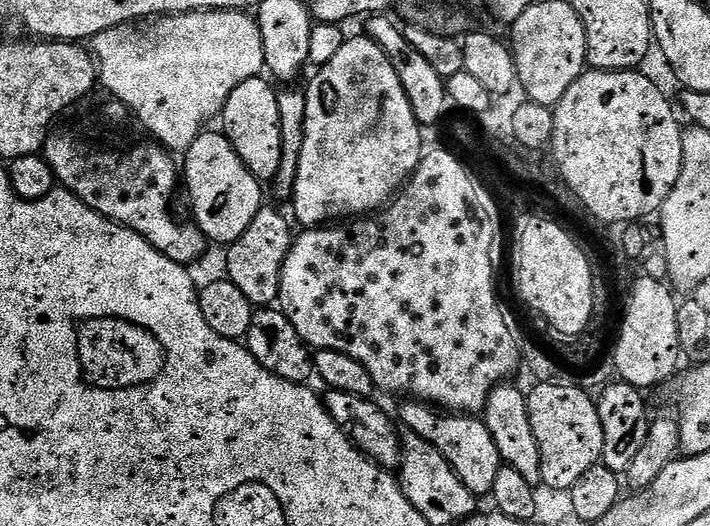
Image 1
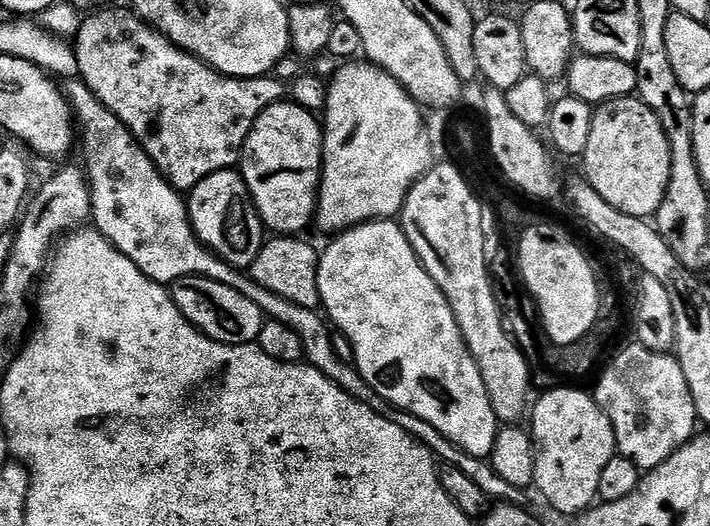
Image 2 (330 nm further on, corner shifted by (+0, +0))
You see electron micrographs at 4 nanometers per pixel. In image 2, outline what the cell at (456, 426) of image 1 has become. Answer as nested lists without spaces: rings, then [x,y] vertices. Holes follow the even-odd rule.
[[[392,218],[371,220],[368,224],[360,224],[357,228],[349,228],[347,232],[339,233],[333,240],[336,241],[328,249],[323,249],[320,252],[320,265],[318,266],[320,302],[327,319],[334,325],[335,331],[341,332],[350,342],[350,346],[354,350],[354,366],[360,371],[362,378],[387,404],[392,404],[403,412],[409,412],[426,422],[430,422],[430,426],[434,426],[434,430],[441,432],[447,440],[457,444],[466,454],[485,458],[491,457],[498,431],[498,421],[490,406],[490,394],[486,394],[486,382],[482,382],[482,374],[462,338],[460,327],[454,318],[454,310],[450,310],[450,302],[446,302],[442,290],[422,266],[418,254],[410,246],[403,228]]]

